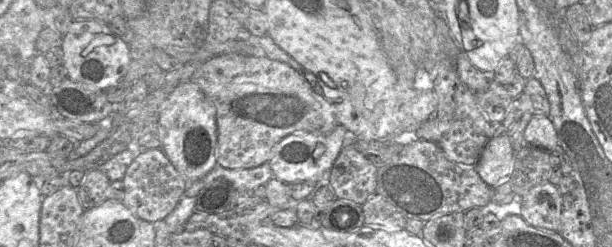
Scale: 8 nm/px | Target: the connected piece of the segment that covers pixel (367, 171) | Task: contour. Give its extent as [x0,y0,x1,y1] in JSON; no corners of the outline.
[329,145,377,206]

